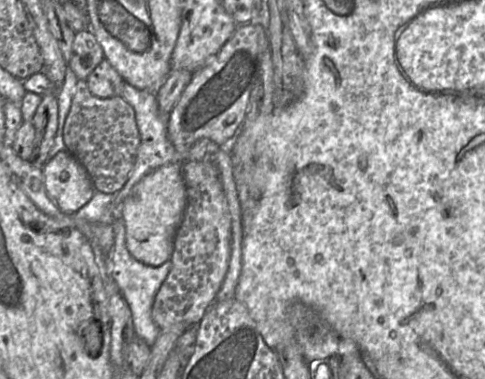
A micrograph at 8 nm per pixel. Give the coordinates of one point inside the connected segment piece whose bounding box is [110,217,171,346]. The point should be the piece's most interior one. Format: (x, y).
(138, 283)

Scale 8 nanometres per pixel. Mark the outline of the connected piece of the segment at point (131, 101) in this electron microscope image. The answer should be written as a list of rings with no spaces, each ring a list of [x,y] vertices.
[[[124,81],[121,96],[133,108],[140,134],[140,145],[134,167],[127,182],[123,186],[123,188],[132,188],[145,175],[156,168],[168,163],[182,164],[187,160],[186,153],[177,151],[168,137],[168,114],[160,111],[155,92],[138,89]]]

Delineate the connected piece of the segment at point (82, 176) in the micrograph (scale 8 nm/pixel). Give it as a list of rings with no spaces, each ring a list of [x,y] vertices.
[[[66,149],[45,163],[43,178],[47,194],[66,214],[78,211],[95,192],[84,166]]]

